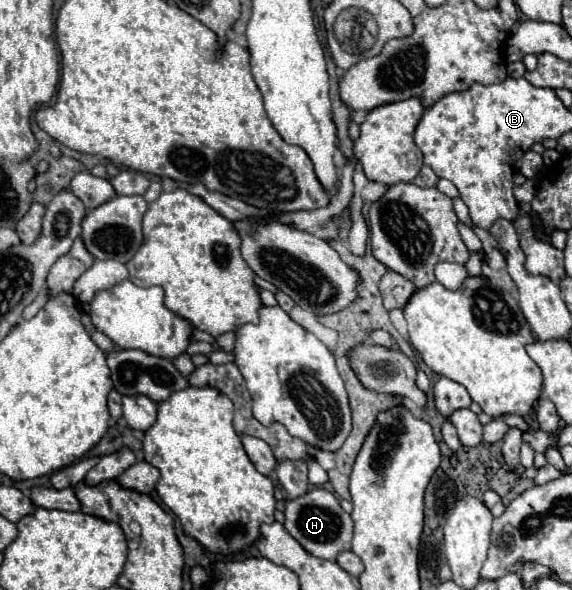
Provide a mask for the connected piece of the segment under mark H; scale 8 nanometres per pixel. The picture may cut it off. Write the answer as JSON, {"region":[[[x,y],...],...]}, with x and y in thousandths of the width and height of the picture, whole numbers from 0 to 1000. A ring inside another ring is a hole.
{"region":[[[551,825],[540,836],[498,849],[498,897],[537,931],[544,941],[561,944],[561,947],[579,947],[603,934],[614,931],[614,910],[617,910],[617,880],[610,869],[603,869],[589,849],[589,842],[565,829]]]}

